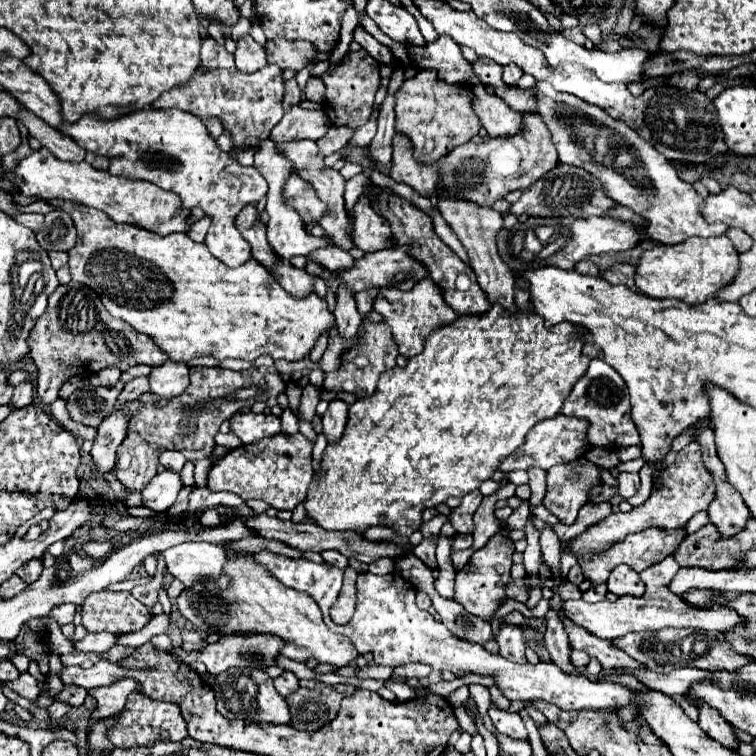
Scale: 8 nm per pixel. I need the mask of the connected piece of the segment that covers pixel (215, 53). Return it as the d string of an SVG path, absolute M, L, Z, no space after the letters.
M205 38L201 46L201 68L193 74L187 86L163 92L153 108L179 108L195 116L219 116L223 126L231 130L235 146L255 148L261 140L269 138L273 126L283 116L283 78L281 68L265 66L255 74L241 74L235 68L233 56L219 46L213 38Z

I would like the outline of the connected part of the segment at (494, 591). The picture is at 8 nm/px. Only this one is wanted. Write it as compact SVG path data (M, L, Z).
M501 526L495 536L487 540L483 548L473 552L467 568L459 570L455 576L455 600L465 606L467 612L489 620L495 608L503 602L503 592L507 582L511 580L511 556L515 554L515 542L507 536L507 526Z

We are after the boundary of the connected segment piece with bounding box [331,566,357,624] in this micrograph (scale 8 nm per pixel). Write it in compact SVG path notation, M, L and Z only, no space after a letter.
M347 566L343 578L343 592L335 602L335 608L331 608L331 618L335 620L335 624L347 624L355 612L355 578L357 572Z

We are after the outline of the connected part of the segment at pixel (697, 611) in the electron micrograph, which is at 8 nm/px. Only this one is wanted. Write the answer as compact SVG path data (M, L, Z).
M672 555L667 556L665 560L645 568L643 572L639 572L639 577L647 590L643 596L619 596L615 602L603 600L597 604L589 604L585 600L567 600L563 602L563 610L567 614L567 618L571 618L577 626L583 626L587 632L605 638L605 640L613 640L619 636L625 636L627 632L655 632L661 628L695 628L695 630L707 630L707 632L729 632L737 626L745 626L747 618L737 614L733 608L729 606L693 606L689 602L685 602L681 596L675 596L673 592L669 592L668 585L678 572L680 566Z

